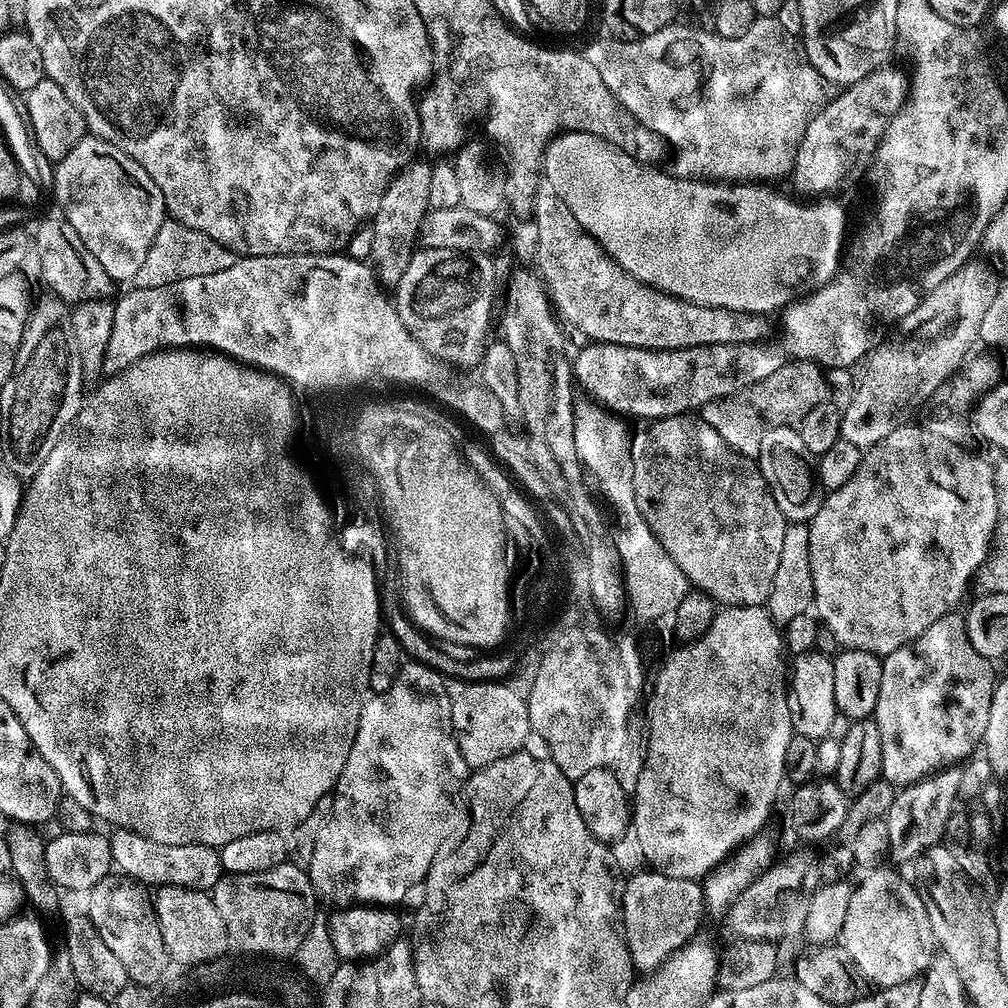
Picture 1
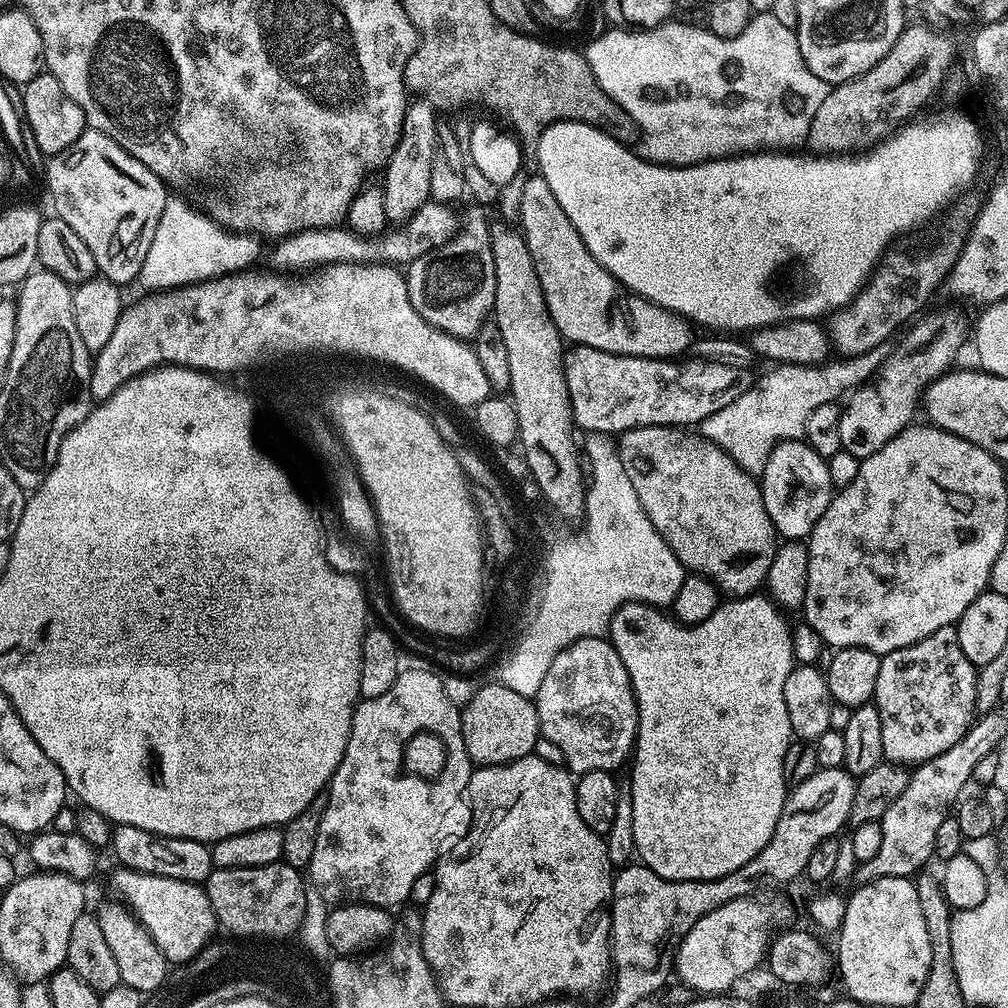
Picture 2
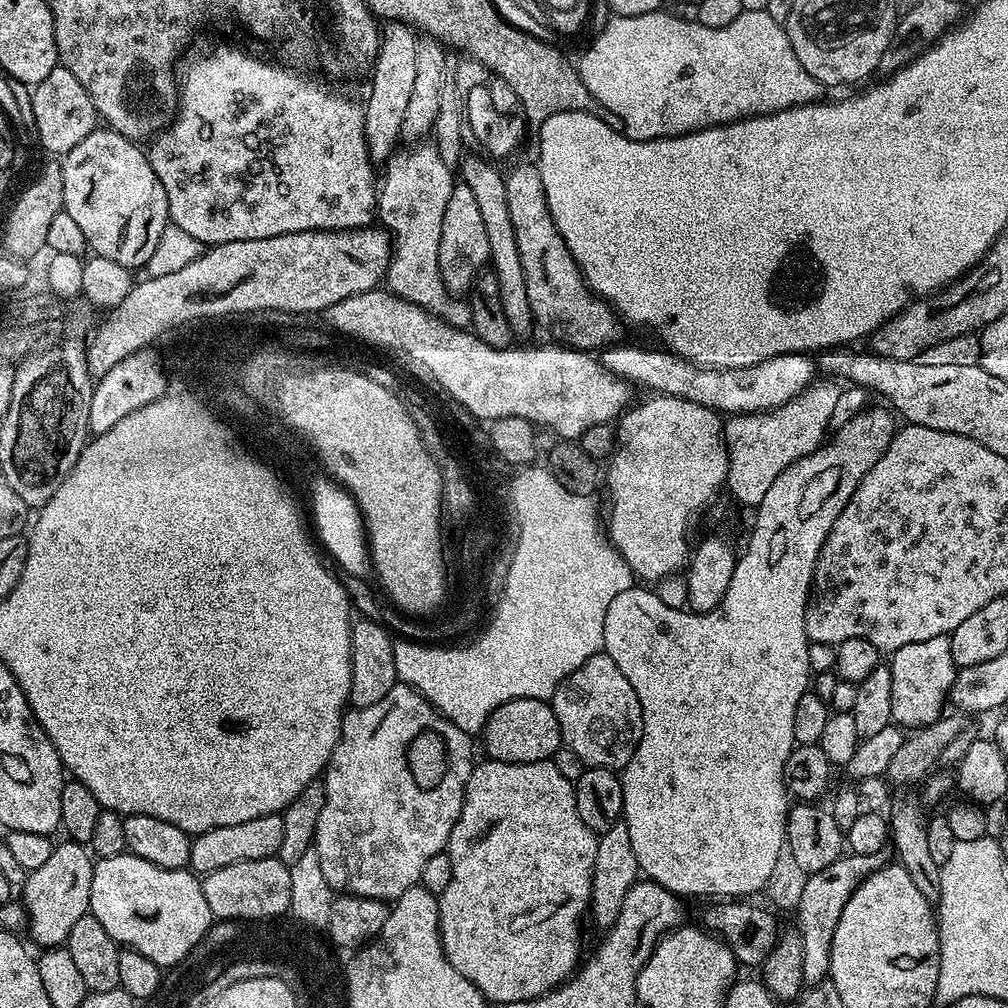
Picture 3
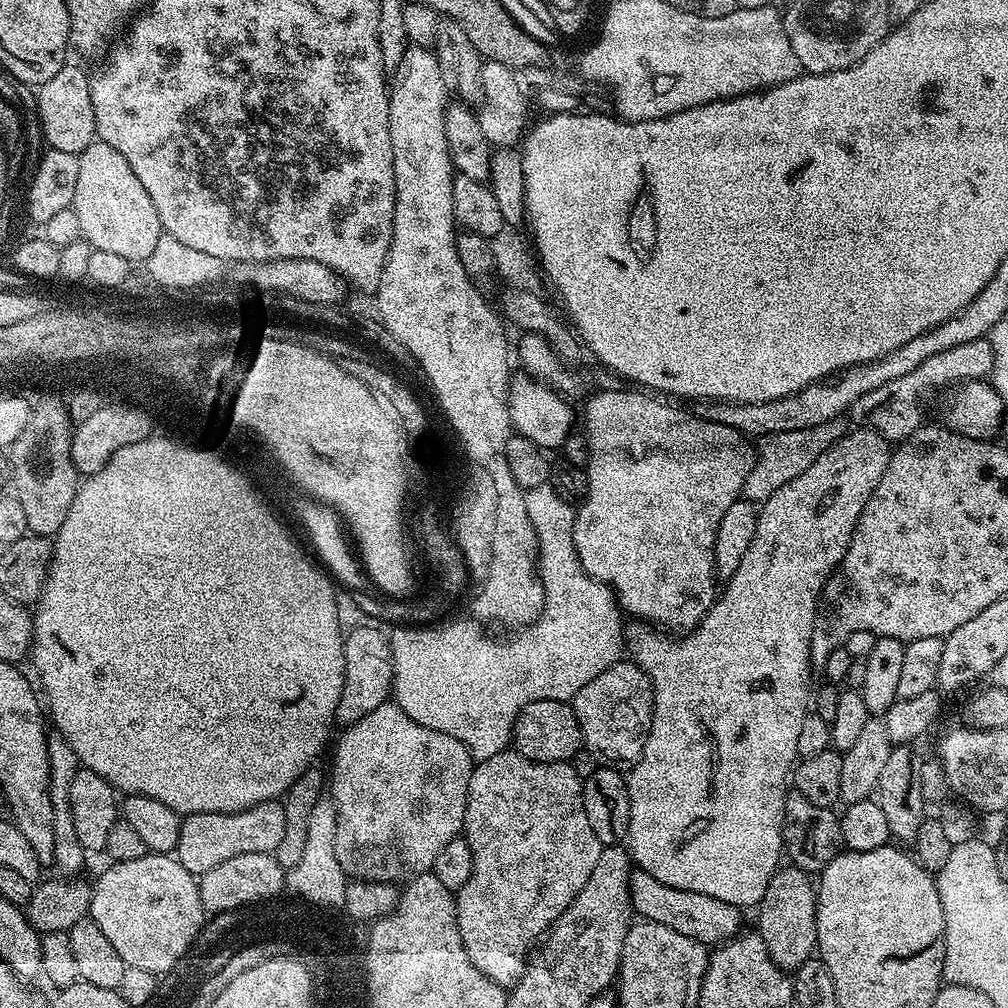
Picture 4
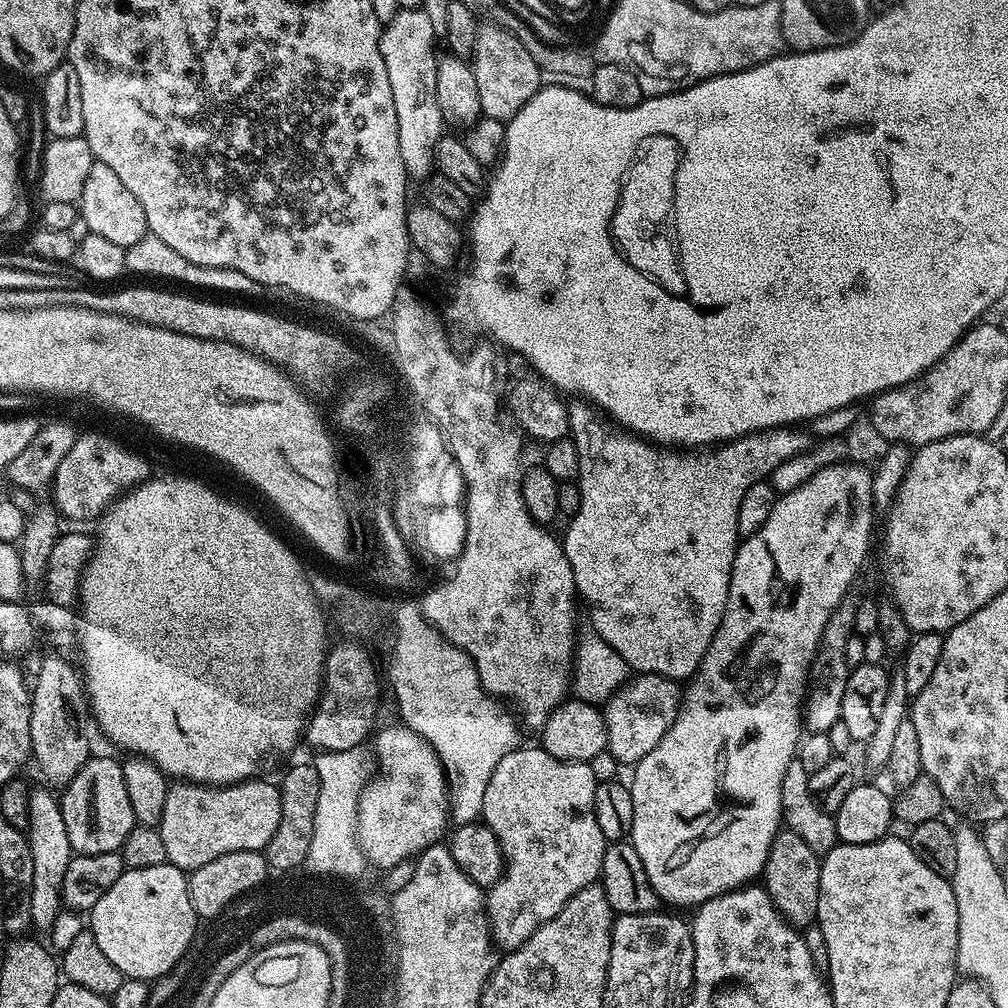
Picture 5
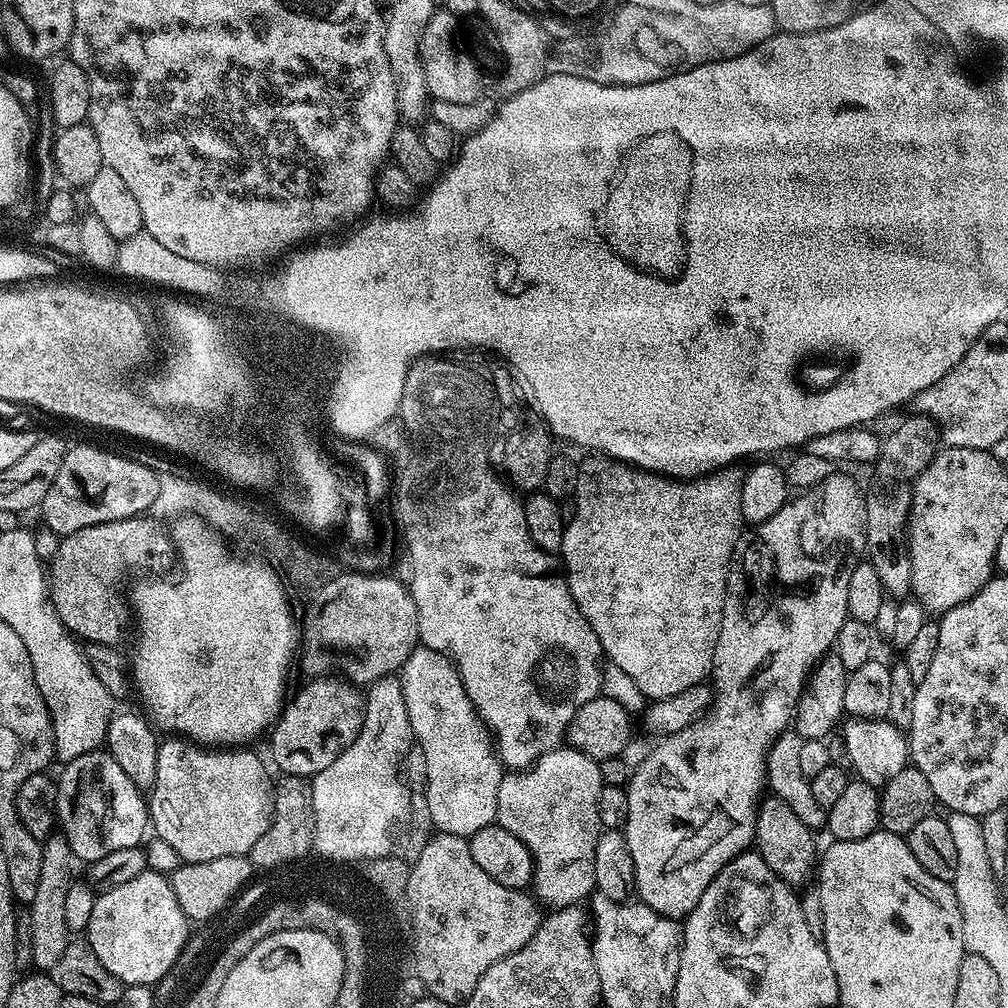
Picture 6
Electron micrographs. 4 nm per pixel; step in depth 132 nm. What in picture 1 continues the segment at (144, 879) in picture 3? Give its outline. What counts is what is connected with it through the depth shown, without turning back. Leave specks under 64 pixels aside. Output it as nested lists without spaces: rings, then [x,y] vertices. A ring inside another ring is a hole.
[[[166,886],[154,892],[156,917],[162,926],[162,938],[166,942],[166,950],[173,961],[195,966],[207,965],[210,960],[218,960],[224,956],[224,927],[222,914],[218,914],[218,906],[214,906],[211,895],[207,892]]]

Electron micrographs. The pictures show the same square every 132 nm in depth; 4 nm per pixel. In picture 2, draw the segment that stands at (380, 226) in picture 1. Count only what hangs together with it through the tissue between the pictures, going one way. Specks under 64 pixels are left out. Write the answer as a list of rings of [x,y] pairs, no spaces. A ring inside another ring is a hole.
[[[413,99],[404,112],[404,121],[396,148],[387,164],[382,168],[386,214],[389,221],[403,222],[409,220],[430,198],[430,170],[436,153],[436,117],[437,105],[431,99]]]

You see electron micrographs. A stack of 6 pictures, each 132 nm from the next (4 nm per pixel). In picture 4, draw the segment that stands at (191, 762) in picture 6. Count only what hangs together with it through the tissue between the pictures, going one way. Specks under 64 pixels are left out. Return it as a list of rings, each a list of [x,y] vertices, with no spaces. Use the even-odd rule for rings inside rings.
[[[279,799],[267,800],[241,812],[190,814],[181,819],[174,855],[182,866],[186,866],[191,876],[199,878],[206,874],[206,870],[214,870],[214,866],[227,862],[237,854],[276,853],[285,831],[286,814]]]

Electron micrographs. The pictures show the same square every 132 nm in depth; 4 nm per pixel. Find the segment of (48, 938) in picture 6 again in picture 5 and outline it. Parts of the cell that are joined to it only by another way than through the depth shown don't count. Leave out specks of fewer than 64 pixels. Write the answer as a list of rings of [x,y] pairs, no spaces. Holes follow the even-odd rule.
[[[44,786],[39,787],[33,787],[28,794],[30,822],[26,829],[26,835],[34,854],[34,878],[28,888],[28,893],[32,903],[30,914],[33,925],[37,929],[40,927],[41,930],[47,930],[52,927],[54,918],[62,910],[63,875],[66,872],[66,866],[70,865],[74,853],[70,846],[70,838],[66,834],[66,822],[62,819],[57,793]]]

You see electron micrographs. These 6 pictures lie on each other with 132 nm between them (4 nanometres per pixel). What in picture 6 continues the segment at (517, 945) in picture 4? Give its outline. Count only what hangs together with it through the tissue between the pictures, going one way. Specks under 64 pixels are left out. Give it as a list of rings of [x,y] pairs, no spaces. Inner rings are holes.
[[[557,746],[551,752],[539,756],[530,767],[509,771],[498,786],[495,823],[528,847],[533,862],[530,884],[532,888],[536,887],[535,899],[541,905],[549,904],[549,909],[571,908],[584,902],[580,900],[587,901],[593,895],[596,886],[594,849],[598,847],[598,838],[602,831],[598,818],[598,794],[604,785],[597,761],[591,760],[577,748]]]

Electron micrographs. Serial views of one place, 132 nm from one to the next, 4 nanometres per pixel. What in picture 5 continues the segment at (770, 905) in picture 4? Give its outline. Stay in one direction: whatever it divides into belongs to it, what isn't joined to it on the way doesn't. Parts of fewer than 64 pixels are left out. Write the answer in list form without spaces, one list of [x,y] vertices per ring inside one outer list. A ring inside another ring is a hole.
[[[781,830],[777,832],[766,858],[762,873],[762,887],[785,921],[797,930],[813,927],[818,914],[821,857],[798,834]]]

